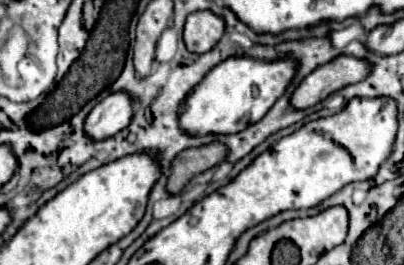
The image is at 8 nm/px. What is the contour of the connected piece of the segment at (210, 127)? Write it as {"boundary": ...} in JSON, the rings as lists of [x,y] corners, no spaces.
{"boundary":[[[231,56],[231,58],[223,60],[221,64],[217,64],[203,78],[203,82],[197,84],[193,88],[193,92],[187,96],[187,100],[181,108],[181,118],[179,118],[181,128],[189,134],[235,134],[235,132],[241,132],[249,124],[259,122],[269,112],[269,108],[277,102],[277,98],[281,98],[285,94],[295,72],[297,72],[297,60],[293,60],[289,56],[281,56],[271,62],[251,58],[251,56]]]}

